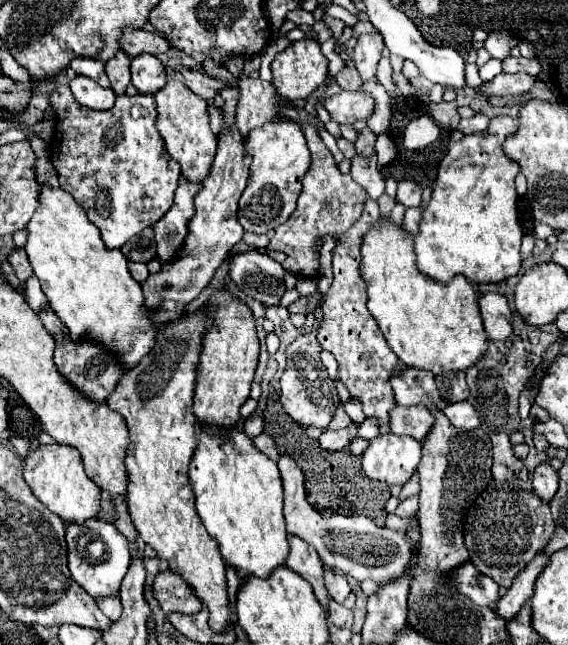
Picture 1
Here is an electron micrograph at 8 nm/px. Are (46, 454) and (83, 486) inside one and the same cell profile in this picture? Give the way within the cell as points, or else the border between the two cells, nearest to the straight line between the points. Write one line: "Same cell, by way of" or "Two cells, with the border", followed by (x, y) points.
Same cell, by way of (67, 485), (83, 482)

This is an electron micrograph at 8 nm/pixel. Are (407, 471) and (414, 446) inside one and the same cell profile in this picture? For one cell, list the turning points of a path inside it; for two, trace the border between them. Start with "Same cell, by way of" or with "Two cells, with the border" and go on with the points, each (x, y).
Same cell, by way of (408, 459)

